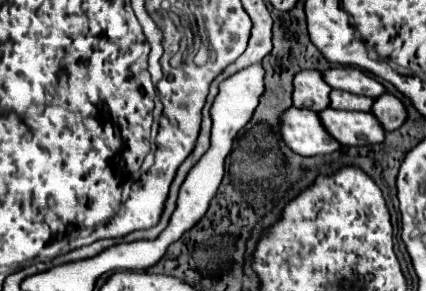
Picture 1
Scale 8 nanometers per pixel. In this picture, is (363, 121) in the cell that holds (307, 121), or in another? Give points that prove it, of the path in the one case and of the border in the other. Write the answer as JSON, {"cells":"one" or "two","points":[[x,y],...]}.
{"cells":"two","points":[[319,113],[321,125],[324,125],[329,135],[332,135],[333,139],[341,142],[343,147]]}

